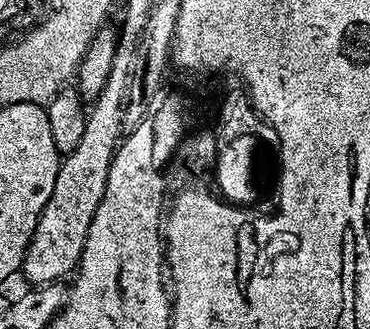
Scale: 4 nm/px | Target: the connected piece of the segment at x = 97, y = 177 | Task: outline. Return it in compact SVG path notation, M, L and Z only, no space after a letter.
M93 103L84 121L84 133L82 142L74 151L67 153L60 161L58 178L54 178L54 190L50 193L50 200L42 210L40 217L36 219L31 229L28 246L24 250L24 263L22 265L22 276L29 280L29 285L43 286L59 281L59 276L64 276L73 271L79 265L80 254L84 249L86 230L90 230L90 222L94 218L94 210L98 208L98 202L106 188L106 174L110 174L110 162L112 153L118 144L115 134L115 119L113 115L102 106Z

